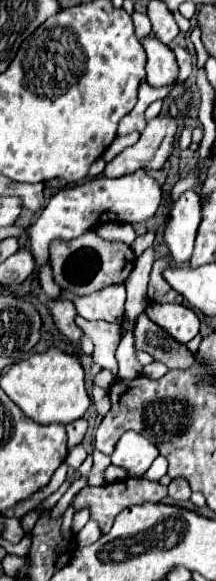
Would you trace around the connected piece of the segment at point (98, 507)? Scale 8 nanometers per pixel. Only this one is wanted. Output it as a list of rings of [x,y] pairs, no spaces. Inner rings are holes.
[[[127,478],[103,486],[87,486],[79,494],[75,494],[71,506],[75,508],[75,512],[87,506],[91,512],[91,520],[95,520],[101,526],[101,532],[107,532],[121,510],[135,504],[143,504],[147,500],[163,500],[165,496],[167,488],[159,482]]]

